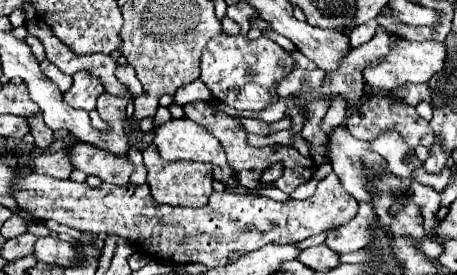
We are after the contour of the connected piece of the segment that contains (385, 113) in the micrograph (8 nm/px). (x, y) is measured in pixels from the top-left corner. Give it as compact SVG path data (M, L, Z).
M372 96L362 106L358 106L352 112L352 116L346 120L346 128L354 138L368 140L368 142L386 130L398 130L404 136L406 144L410 144L412 148L416 148L416 146L432 148L432 144L434 144L434 134L432 134L430 124L416 114L416 108L402 104L402 102L392 102L388 96Z

